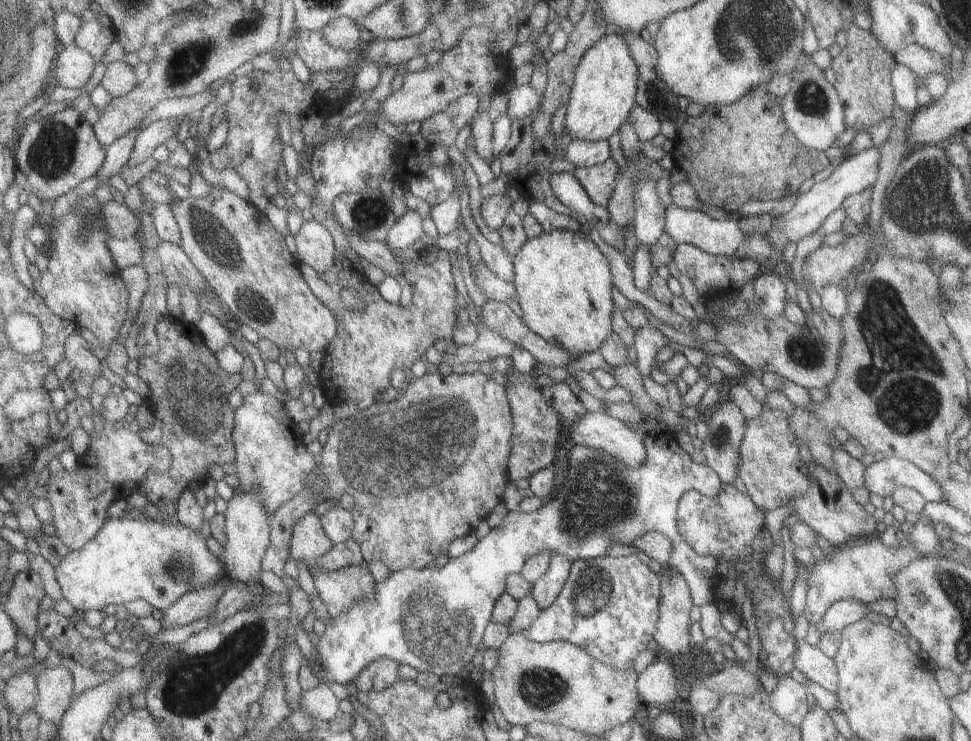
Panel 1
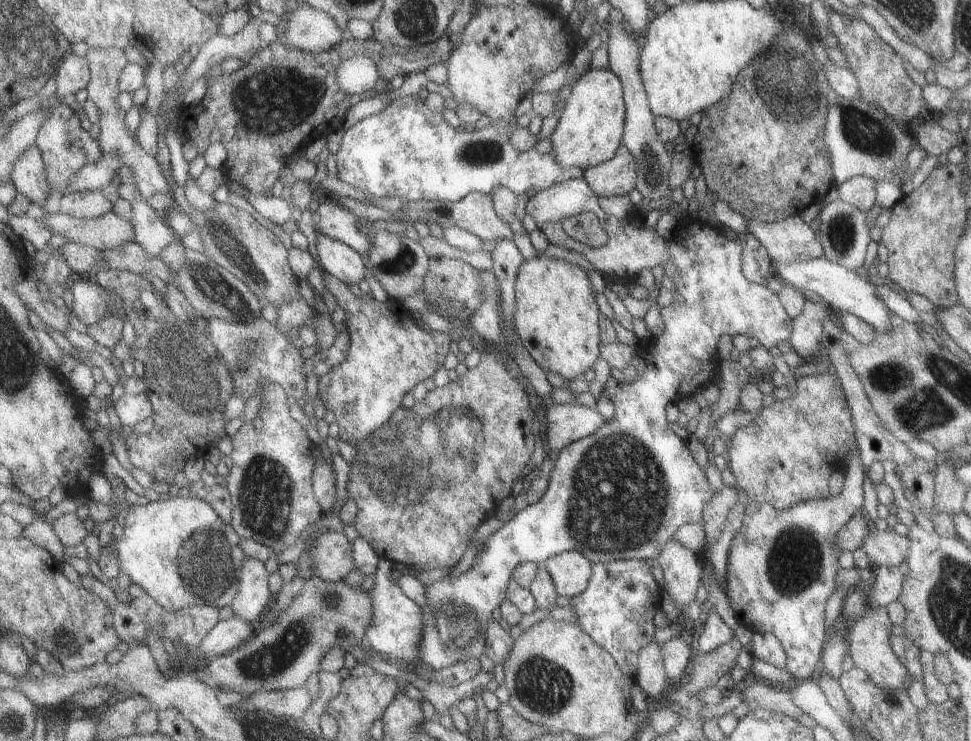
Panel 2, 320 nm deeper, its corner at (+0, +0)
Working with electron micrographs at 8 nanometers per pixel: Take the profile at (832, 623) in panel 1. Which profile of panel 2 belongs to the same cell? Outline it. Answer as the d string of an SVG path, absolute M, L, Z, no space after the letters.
M879 565L872 567L873 588L866 589L867 605L884 607L886 604L893 602L899 596L902 589L904 575L898 567L888 567Z

